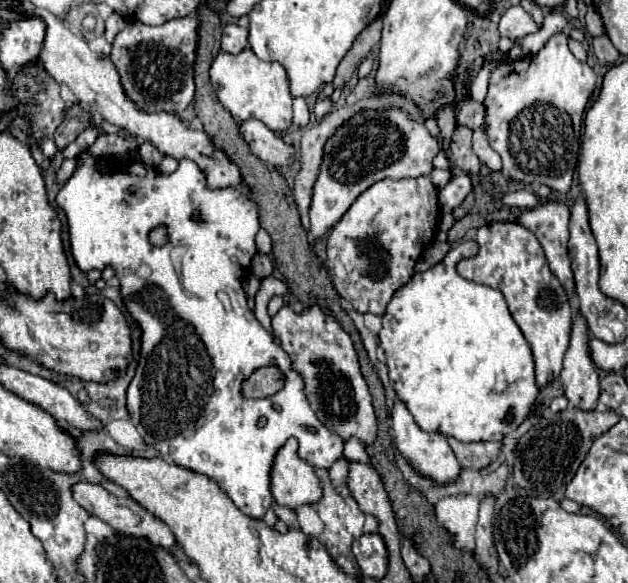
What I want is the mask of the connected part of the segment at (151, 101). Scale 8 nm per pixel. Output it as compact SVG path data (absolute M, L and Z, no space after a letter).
M194 16L172 18L160 26L130 22L112 44L112 62L122 76L126 94L144 112L182 112L194 100L194 56L198 20Z

